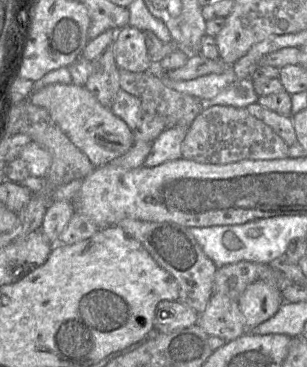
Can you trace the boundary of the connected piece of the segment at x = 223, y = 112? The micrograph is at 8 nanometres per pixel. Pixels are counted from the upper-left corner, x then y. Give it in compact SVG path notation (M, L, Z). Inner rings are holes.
M206 106L189 127L182 145L182 158L223 165L241 160L273 160L289 157L289 145L245 108Z

